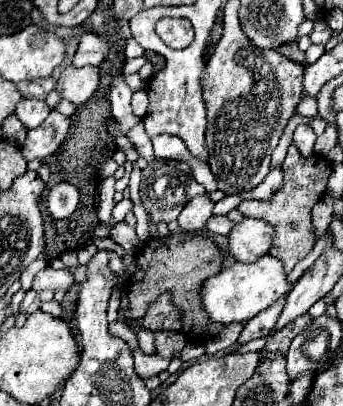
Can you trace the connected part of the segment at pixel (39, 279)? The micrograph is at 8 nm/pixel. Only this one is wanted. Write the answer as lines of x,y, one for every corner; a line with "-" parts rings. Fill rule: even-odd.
45,268
45,270
41,270
41,272
35,276
33,290
35,290
35,292
41,292
41,290
53,290
53,292
61,290
61,292
67,292
73,284
75,284
75,278
73,278
71,272

